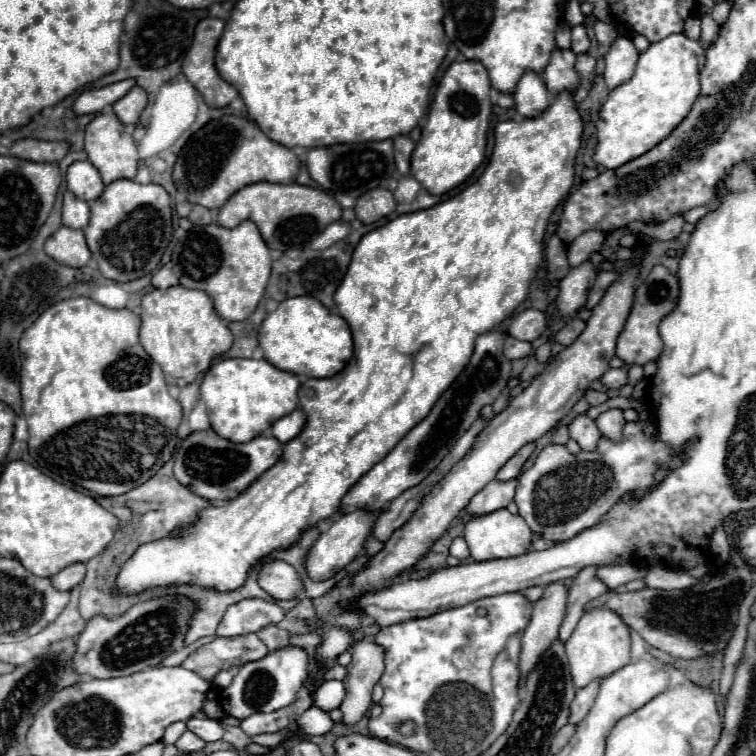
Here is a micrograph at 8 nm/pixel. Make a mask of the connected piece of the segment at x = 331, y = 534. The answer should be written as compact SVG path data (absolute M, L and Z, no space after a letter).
M354 510L348 514L342 514L326 532L320 534L320 538L312 544L312 548L308 550L306 558L304 558L304 566L306 572L312 580L328 580L332 578L338 570L342 570L348 562L352 562L356 558L356 554L362 550L372 526L370 526L370 518L374 518L376 514L364 512L364 510Z

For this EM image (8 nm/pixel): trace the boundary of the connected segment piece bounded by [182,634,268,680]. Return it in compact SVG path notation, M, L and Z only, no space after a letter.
M244 634L234 638L216 638L210 644L204 644L196 652L192 652L182 668L194 670L206 680L212 680L220 670L228 670L232 666L242 666L252 660L260 660L268 654L268 648L256 634Z

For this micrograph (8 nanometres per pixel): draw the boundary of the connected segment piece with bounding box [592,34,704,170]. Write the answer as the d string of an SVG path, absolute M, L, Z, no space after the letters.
M672 34L650 44L650 48L640 54L634 76L626 84L614 88L602 104L596 120L598 144L592 160L598 166L614 170L662 142L686 118L700 94L698 80L702 58L704 48L684 34Z

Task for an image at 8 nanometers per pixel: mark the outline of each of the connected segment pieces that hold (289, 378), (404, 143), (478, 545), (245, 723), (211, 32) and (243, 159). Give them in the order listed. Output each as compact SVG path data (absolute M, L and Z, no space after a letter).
M228 358L210 366L200 384L200 400L204 402L210 426L218 436L230 442L246 442L268 432L274 420L280 420L298 408L298 386L300 378L296 374L278 370L268 360Z
M408 136L394 138L394 162L396 162L398 174L402 174L402 176L410 174L412 150L414 150L414 142Z
M506 508L484 514L484 516L474 516L464 526L464 540L470 548L470 556L476 562L520 556L528 550L530 538L532 538L532 532L530 532L528 524L522 520L522 516L520 514L510 514Z
M300 696L294 704L290 704L288 708L282 708L278 712L256 712L254 716L248 716L240 722L240 728L248 734L264 734L264 732L280 732L284 730L288 724L292 724L294 718L298 718L300 714L304 714L304 710L308 710L312 706L312 696Z
M204 18L196 24L196 30L194 30L194 42L190 46L190 52L186 54L186 60L182 62L182 72L184 76L194 84L194 88L202 94L204 102L212 108L224 108L228 106L236 96L236 88L232 84L228 84L226 80L220 78L220 74L216 72L216 66L214 66L214 54L216 54L216 46L218 46L218 40L224 32L224 20L220 18Z
M226 114L200 128L182 148L176 166L174 182L182 198L204 208L222 208L226 200L240 188L254 182L292 182L298 172L298 158L282 144L272 142L254 122Z

